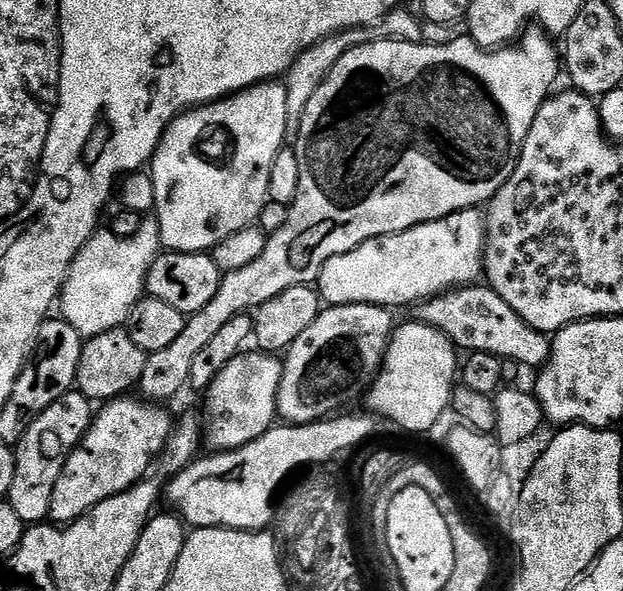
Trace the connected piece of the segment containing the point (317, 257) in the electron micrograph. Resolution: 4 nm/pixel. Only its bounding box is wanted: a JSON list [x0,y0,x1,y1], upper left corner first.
[137,26,560,402]

